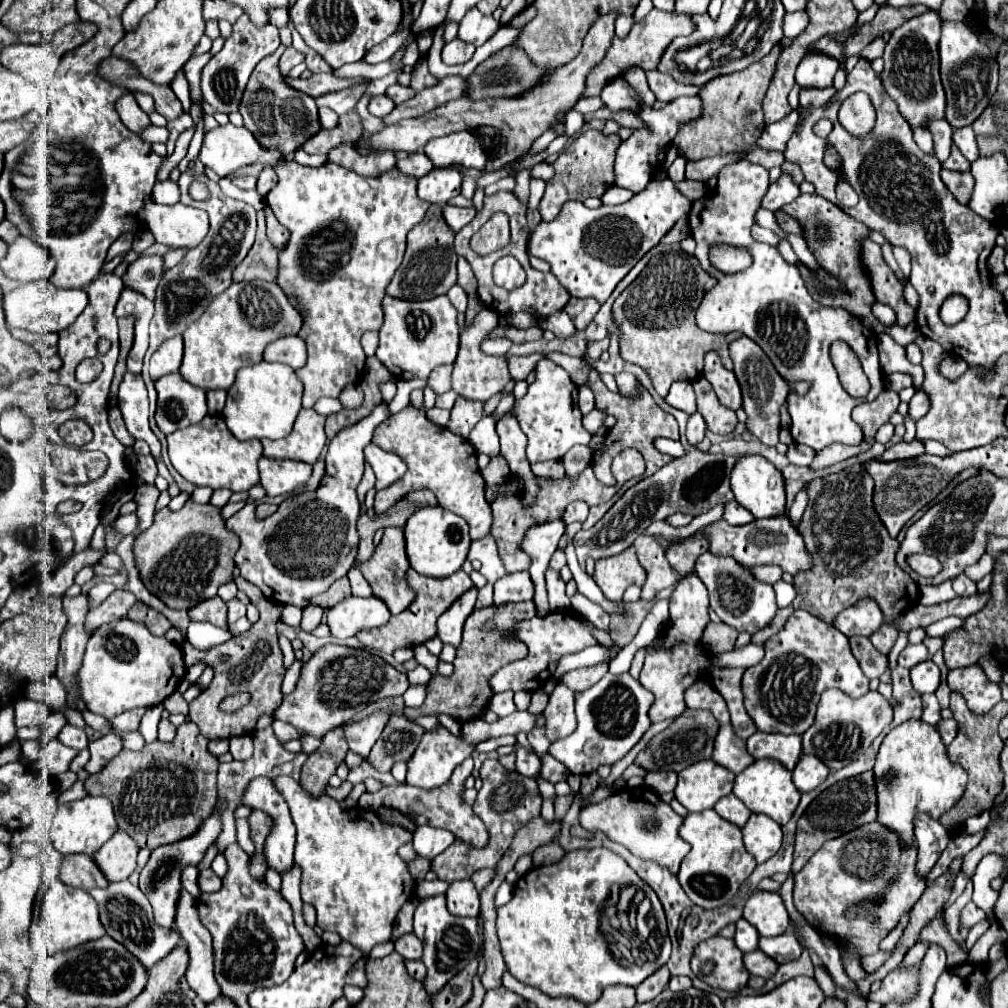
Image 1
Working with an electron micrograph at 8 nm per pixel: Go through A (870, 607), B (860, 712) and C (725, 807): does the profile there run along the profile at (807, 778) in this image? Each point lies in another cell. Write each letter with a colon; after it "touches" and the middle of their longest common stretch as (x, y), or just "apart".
A: apart
B: touches (818, 759)
C: apart

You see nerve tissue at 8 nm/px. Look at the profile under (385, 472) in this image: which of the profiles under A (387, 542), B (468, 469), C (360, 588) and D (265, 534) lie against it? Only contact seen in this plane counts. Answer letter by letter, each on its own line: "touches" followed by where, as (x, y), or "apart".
A: apart
B: touches (399, 458)
C: apart
D: touches (363, 452)

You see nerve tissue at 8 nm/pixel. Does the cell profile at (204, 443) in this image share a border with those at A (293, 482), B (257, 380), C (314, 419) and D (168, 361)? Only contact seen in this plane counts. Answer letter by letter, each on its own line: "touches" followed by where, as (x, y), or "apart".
A: touches (258, 470)
B: touches (233, 433)
C: touches (262, 447)
D: apart

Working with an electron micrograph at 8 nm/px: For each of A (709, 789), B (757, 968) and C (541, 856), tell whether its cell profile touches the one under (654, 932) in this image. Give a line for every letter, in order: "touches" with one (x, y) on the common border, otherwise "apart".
A: apart
B: apart
C: touches (551, 863)

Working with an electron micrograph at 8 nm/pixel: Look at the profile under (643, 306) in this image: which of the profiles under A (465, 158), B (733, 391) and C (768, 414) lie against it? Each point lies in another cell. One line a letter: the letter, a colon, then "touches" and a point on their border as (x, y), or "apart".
A: apart
B: touches (720, 359)
C: touches (729, 353)

